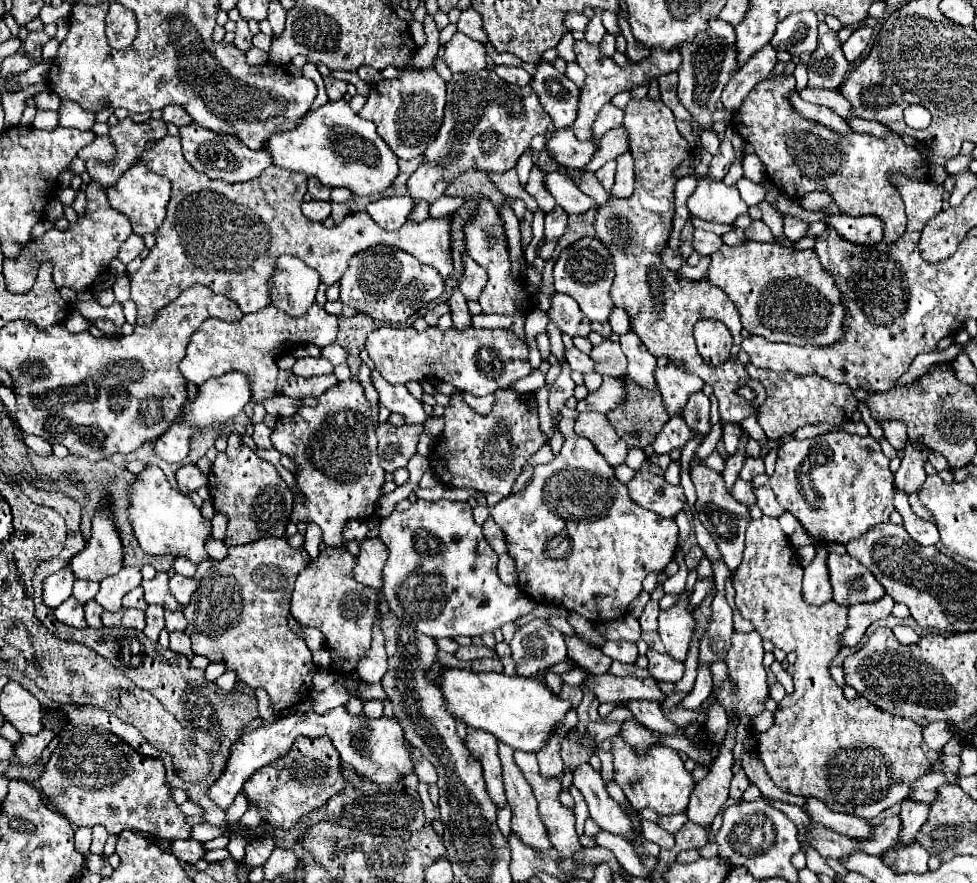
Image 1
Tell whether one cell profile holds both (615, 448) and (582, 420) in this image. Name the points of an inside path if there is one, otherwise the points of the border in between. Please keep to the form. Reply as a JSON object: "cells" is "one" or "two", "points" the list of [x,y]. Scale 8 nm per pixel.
{"cells":"one","points":[[614,449]]}

